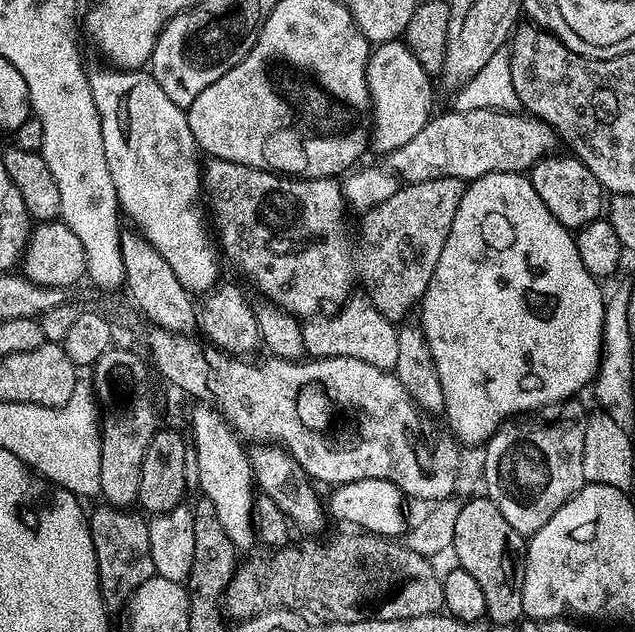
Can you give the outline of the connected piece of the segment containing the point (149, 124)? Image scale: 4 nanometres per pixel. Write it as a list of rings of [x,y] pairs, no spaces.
[[[111,65],[103,66],[97,71],[88,71],[88,84],[98,109],[106,165],[114,181],[121,212],[127,220],[129,217],[132,221],[131,226],[162,255],[185,290],[189,293],[207,293],[217,286],[220,267],[216,264],[217,248],[202,206],[202,163],[196,160],[198,148],[190,133],[185,108],[174,105],[174,101],[162,93],[162,85],[158,85],[158,81],[147,70],[125,71]]]

